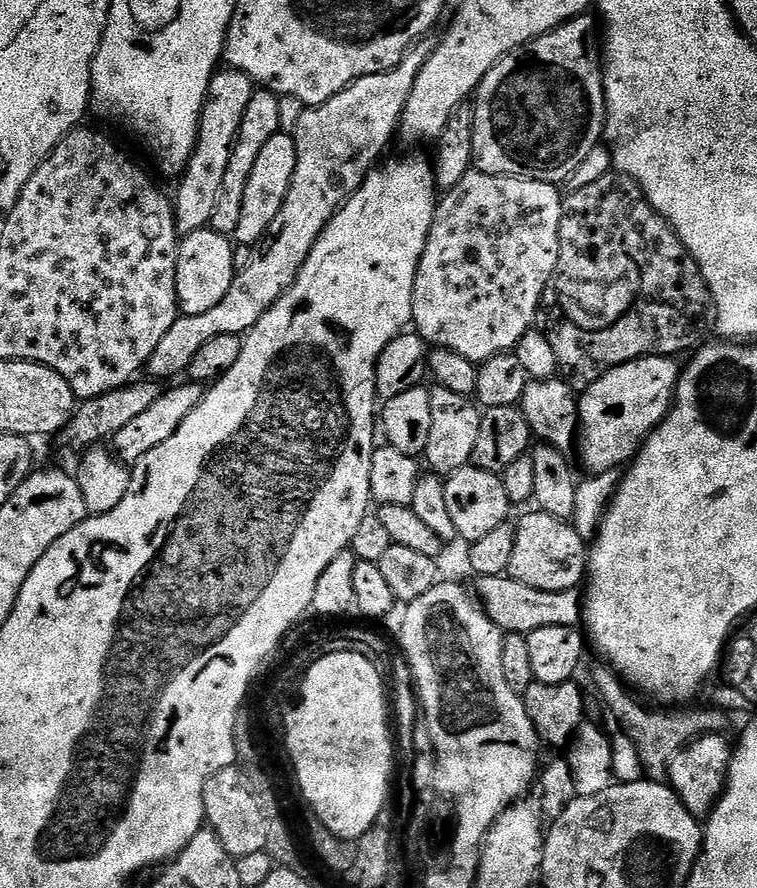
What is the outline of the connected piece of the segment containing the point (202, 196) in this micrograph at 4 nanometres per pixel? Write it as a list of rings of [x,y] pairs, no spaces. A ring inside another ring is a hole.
[[[224,66],[213,75],[204,108],[200,111],[196,146],[188,159],[186,171],[183,173],[185,176],[180,180],[180,189],[174,195],[176,226],[181,233],[199,232],[209,223],[208,219],[216,208],[216,195],[224,184],[224,175],[230,169],[232,145],[236,143],[236,135],[240,132],[242,114],[246,114],[246,106],[250,106],[253,91],[252,79],[237,68]]]

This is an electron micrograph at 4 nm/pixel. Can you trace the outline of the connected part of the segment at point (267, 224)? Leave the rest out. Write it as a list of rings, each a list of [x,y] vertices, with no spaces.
[[[288,134],[272,136],[270,142],[266,142],[266,146],[262,146],[262,150],[256,155],[256,160],[247,173],[247,176],[249,176],[248,181],[244,184],[244,197],[240,200],[240,217],[236,220],[234,240],[237,245],[252,246],[263,241],[278,214],[278,210],[284,204],[295,169],[295,139]]]

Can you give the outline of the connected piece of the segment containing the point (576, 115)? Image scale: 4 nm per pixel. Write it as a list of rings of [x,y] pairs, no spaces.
[[[588,14],[575,16],[575,18],[568,20],[565,24],[561,24],[560,27],[555,28],[552,32],[547,32],[544,36],[530,41],[524,47],[516,49],[508,56],[504,56],[482,78],[479,88],[474,93],[476,104],[474,103],[472,108],[472,141],[474,142],[472,159],[479,171],[491,176],[525,176],[527,180],[541,180],[547,184],[559,185],[561,183],[560,180],[574,175],[587,162],[588,155],[595,150],[600,136],[602,140],[602,133],[606,128],[602,64],[599,59],[596,61],[595,54],[588,49],[588,39],[592,36],[592,20],[590,17],[591,15]]]

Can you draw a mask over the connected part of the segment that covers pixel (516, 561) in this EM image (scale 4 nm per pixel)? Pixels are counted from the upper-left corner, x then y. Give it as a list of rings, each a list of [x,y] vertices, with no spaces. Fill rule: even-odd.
[[[539,510],[531,511],[515,525],[514,554],[510,554],[507,575],[526,586],[534,586],[534,590],[570,592],[579,589],[588,575],[589,541],[584,541],[575,523],[559,520]]]

